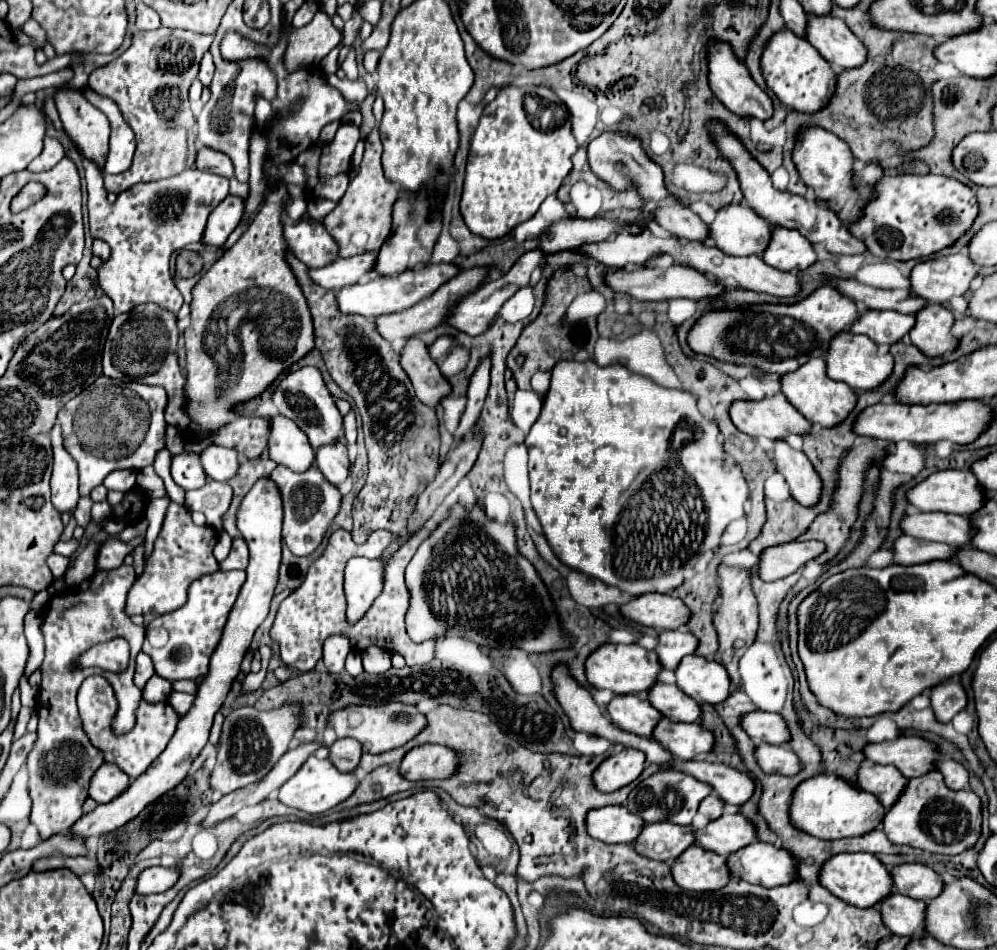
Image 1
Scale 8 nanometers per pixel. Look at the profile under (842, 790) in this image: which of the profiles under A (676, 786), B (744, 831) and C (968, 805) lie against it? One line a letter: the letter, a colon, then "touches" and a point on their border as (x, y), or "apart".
A: apart
B: apart
C: touches (881, 818)

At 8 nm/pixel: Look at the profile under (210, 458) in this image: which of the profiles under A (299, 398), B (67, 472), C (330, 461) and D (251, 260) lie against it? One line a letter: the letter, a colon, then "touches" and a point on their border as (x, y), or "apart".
A: apart
B: apart
C: apart
D: touches (206, 448)

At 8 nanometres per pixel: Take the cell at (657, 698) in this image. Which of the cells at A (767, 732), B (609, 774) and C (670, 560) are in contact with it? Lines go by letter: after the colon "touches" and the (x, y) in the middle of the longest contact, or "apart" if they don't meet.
A: apart
B: apart
C: apart

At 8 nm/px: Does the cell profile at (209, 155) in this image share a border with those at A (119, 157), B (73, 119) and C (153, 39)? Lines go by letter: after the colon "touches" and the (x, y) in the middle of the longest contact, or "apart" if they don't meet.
A: apart
B: apart
C: touches (196, 156)

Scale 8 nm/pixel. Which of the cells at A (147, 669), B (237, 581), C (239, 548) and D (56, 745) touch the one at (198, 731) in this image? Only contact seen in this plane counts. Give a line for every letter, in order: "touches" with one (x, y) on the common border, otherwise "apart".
A: apart
B: touches (225, 623)
C: touches (248, 552)
D: touches (73, 823)

